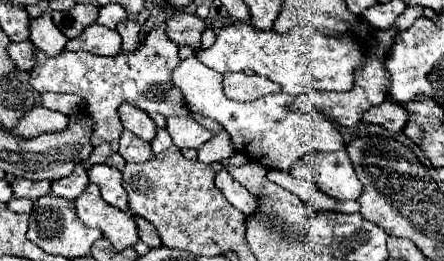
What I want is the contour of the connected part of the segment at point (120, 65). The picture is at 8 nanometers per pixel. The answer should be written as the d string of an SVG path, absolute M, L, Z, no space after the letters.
M156 28L146 36L144 46L136 48L134 52L122 52L114 58L68 50L52 58L36 50L36 64L30 74L30 84L38 92L70 92L82 96L86 100L88 116L94 120L92 144L98 146L100 142L110 142L112 148L118 150L118 138L124 132L124 126L118 120L120 104L128 102L148 114L158 112L166 118L170 114L186 114L186 106L182 106L182 94L178 94L178 88L170 82L170 74L174 66L178 66L178 60L178 46L168 38L164 28Z

